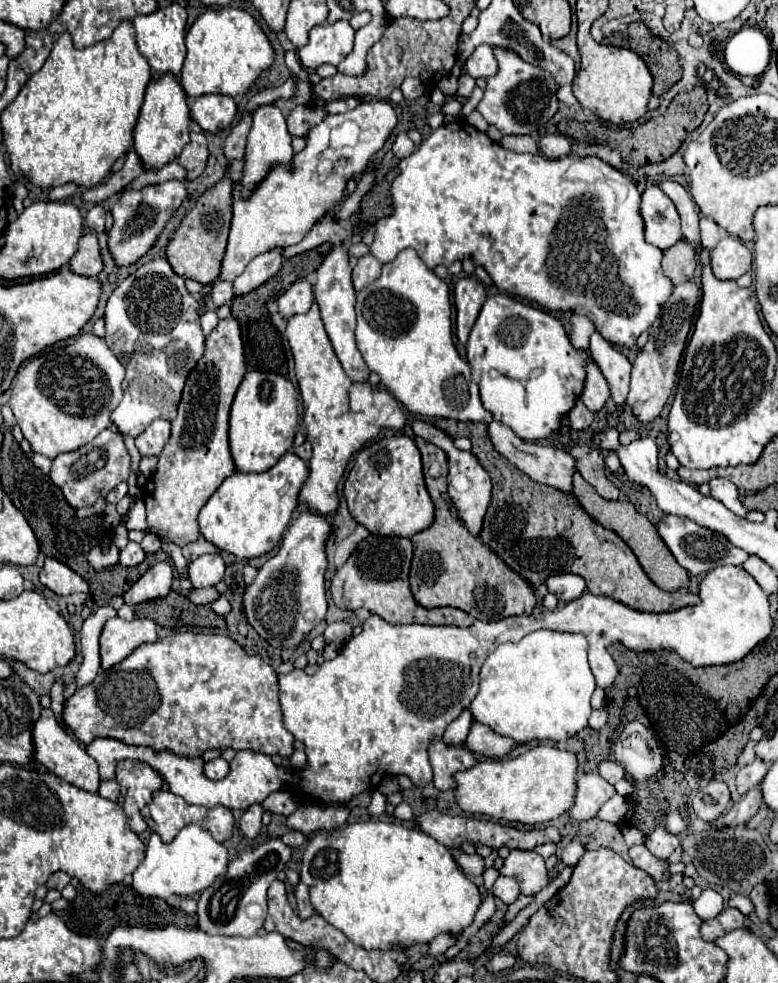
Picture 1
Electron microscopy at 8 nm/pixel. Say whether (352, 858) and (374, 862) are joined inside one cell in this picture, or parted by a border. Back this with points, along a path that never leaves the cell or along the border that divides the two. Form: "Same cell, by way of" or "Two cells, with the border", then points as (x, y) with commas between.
Same cell, by way of (363, 861)

